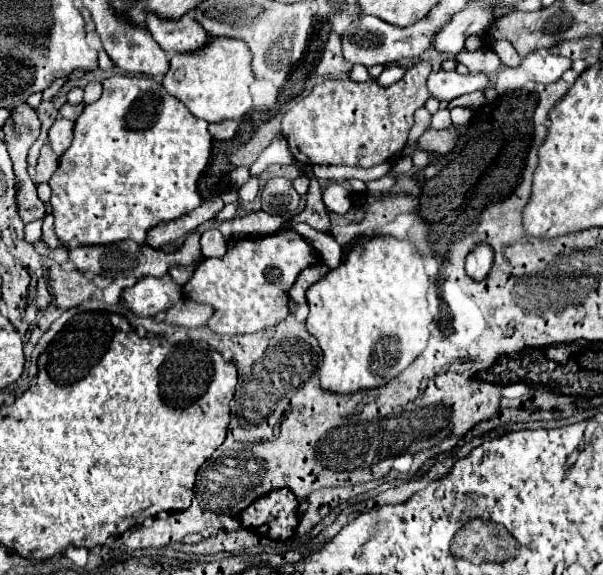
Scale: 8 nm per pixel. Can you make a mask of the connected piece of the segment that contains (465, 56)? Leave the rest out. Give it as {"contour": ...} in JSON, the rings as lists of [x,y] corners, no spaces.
{"contour":[[[486,47],[470,52],[465,49],[454,59],[470,69],[470,73],[496,73],[502,67],[502,61]]]}

